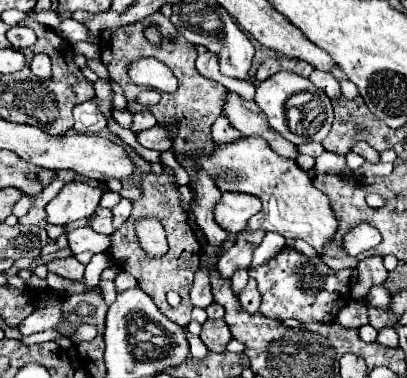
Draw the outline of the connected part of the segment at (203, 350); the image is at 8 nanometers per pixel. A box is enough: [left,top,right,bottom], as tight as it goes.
[189,336,209,360]

